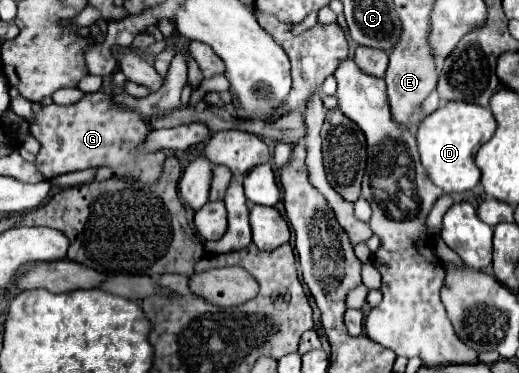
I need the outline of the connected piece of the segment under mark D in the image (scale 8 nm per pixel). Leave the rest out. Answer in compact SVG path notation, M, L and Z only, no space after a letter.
M446 102L442 108L426 116L416 132L420 162L428 178L446 194L472 190L480 182L480 170L474 164L478 148L492 138L496 120L488 108L468 102Z

